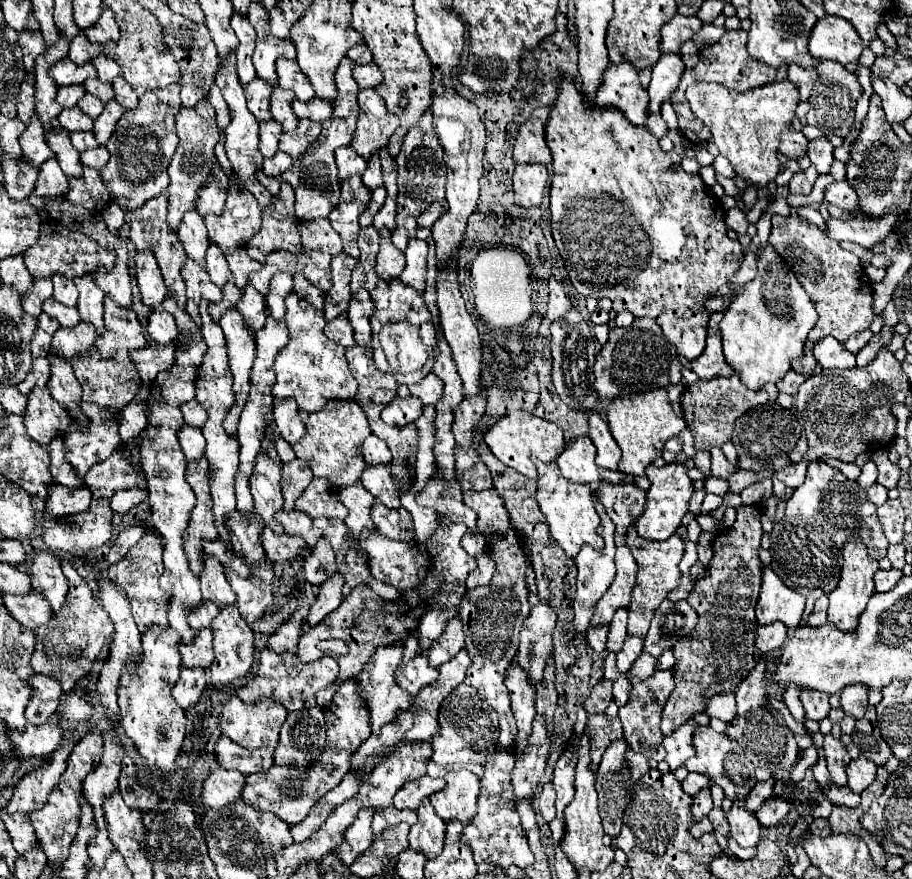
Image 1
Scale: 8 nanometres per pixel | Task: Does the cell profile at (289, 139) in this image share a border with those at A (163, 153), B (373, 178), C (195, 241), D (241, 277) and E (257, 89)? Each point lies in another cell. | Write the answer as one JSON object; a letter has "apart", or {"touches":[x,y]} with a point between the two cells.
{"A":"apart","B":"apart","C":"apart","D":"apart","E":"apart"}

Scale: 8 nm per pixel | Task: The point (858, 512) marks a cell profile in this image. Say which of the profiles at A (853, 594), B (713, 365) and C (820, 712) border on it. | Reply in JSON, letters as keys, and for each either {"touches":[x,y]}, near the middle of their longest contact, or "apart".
{"A":{"touches":[842,558]},"B":"apart","C":"apart"}

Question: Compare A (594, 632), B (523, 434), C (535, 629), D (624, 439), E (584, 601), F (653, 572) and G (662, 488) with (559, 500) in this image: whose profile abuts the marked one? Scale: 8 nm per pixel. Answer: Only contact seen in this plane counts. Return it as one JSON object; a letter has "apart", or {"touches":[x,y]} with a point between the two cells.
{"A":"apart","B":{"touches":[541,462]},"C":"apart","D":"apart","E":{"touches":[597,532]},"F":"apart","G":"apart"}

